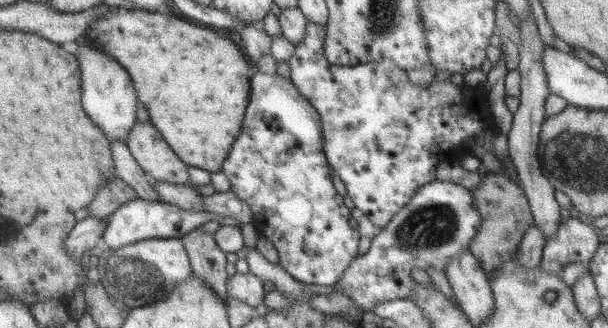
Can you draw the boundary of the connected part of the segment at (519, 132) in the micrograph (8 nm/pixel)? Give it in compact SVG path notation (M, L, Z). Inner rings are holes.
M533 17L524 18L518 21L519 32L521 32L521 44L518 52L519 62L517 69L520 72L520 95L519 103L515 112L512 114L511 128L507 132L508 155L515 166L517 177L520 181L521 190L525 193L530 206L530 213L533 225L543 235L543 238L551 238L560 225L559 209L560 206L554 197L552 184L541 174L536 150L538 149L539 133L541 132L542 122L546 119L543 110L545 97L550 93L547 90L547 81L543 72L543 65L540 62L541 51L547 47L537 32L537 27Z

